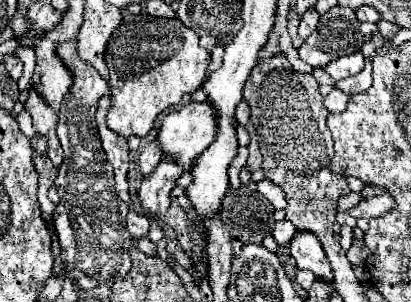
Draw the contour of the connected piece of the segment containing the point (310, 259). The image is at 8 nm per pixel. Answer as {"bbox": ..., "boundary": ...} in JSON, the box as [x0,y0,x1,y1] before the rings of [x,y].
{"bbox":[292,231,332,283],"boundary":[[[296,231],[292,237],[292,257],[296,259],[298,269],[310,269],[318,281],[332,283],[332,269],[326,259],[326,253],[310,231]]]}

